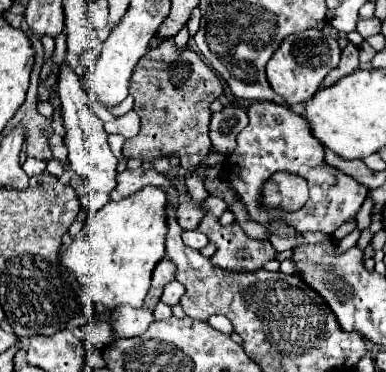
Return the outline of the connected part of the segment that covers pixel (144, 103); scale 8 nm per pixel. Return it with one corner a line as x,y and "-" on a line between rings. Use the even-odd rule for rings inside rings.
172,41
156,45
138,61
130,79
130,95
134,97
134,111
142,121
142,129
134,139
124,141
122,153
140,161
178,155
184,169
202,167
212,151
208,137
210,103
222,95
222,81
200,55
190,49
178,51

